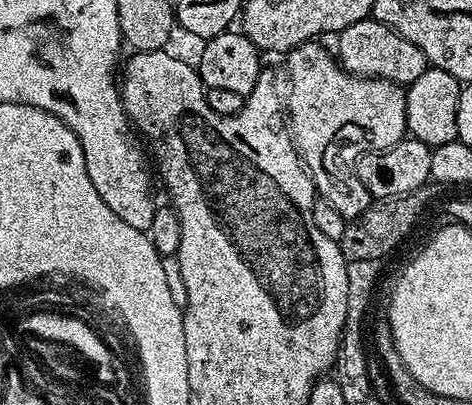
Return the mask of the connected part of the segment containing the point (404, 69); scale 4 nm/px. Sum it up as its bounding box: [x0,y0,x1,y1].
[335,19,430,87]

